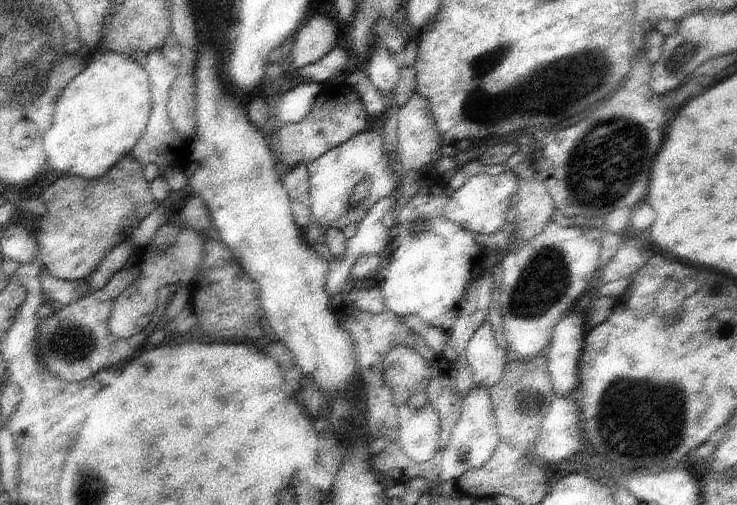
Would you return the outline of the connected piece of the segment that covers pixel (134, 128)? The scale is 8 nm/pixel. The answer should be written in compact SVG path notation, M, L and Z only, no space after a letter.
M115 52L93 56L87 68L65 86L57 100L53 124L43 136L47 164L65 176L83 180L101 178L123 156L131 154L147 128L151 106L149 76L139 62L129 54Z

